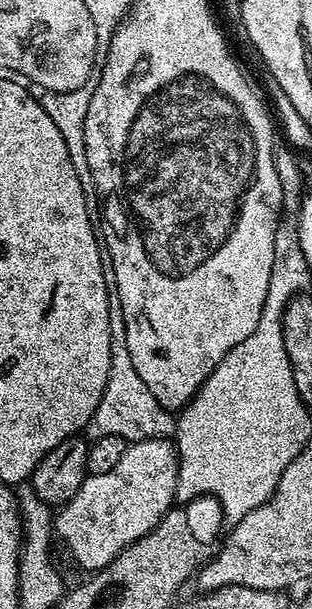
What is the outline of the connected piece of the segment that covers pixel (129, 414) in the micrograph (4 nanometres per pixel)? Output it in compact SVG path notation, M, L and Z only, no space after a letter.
M98 237L96 248L100 248L100 272L104 272L104 288L108 288L108 332L110 333L110 375L104 388L104 396L100 396L100 404L94 413L94 419L88 423L84 431L87 439L93 440L100 436L120 436L126 443L139 442L149 438L169 439L176 430L176 418L171 411L165 410L148 392L148 384L140 380L136 368L132 368L132 356L128 356L128 336L124 324L124 312L120 304L120 288L116 288L116 272L112 268L112 252L108 252L108 240Z

